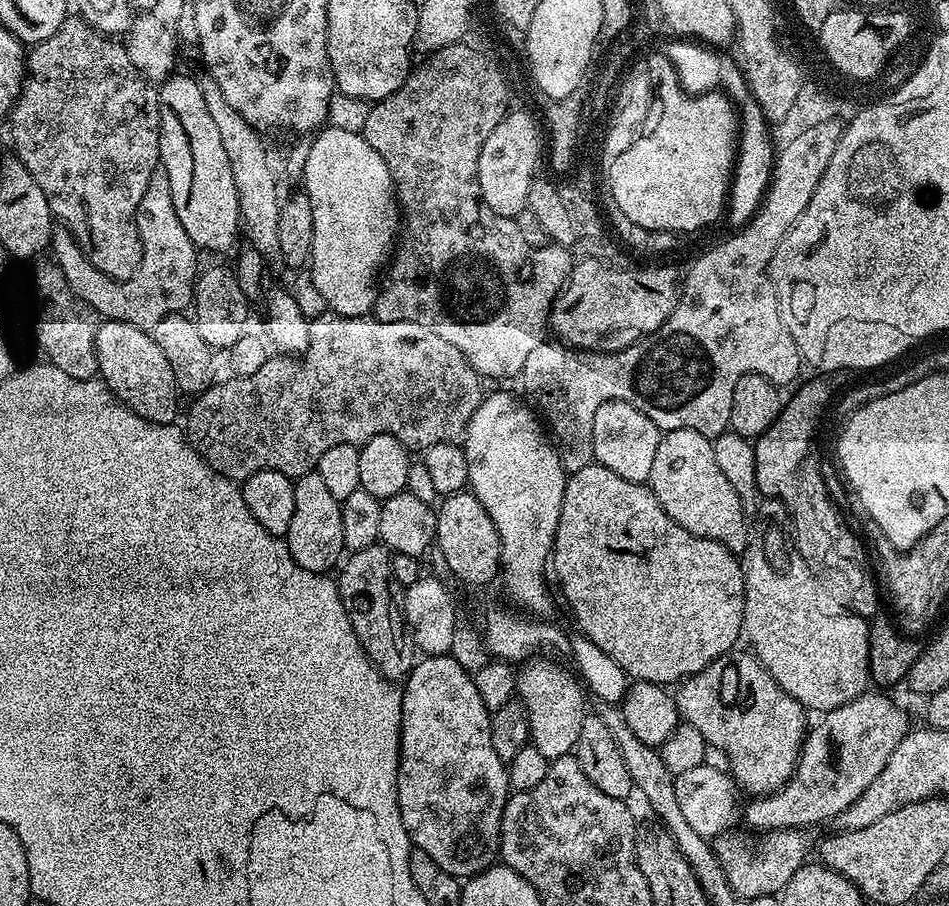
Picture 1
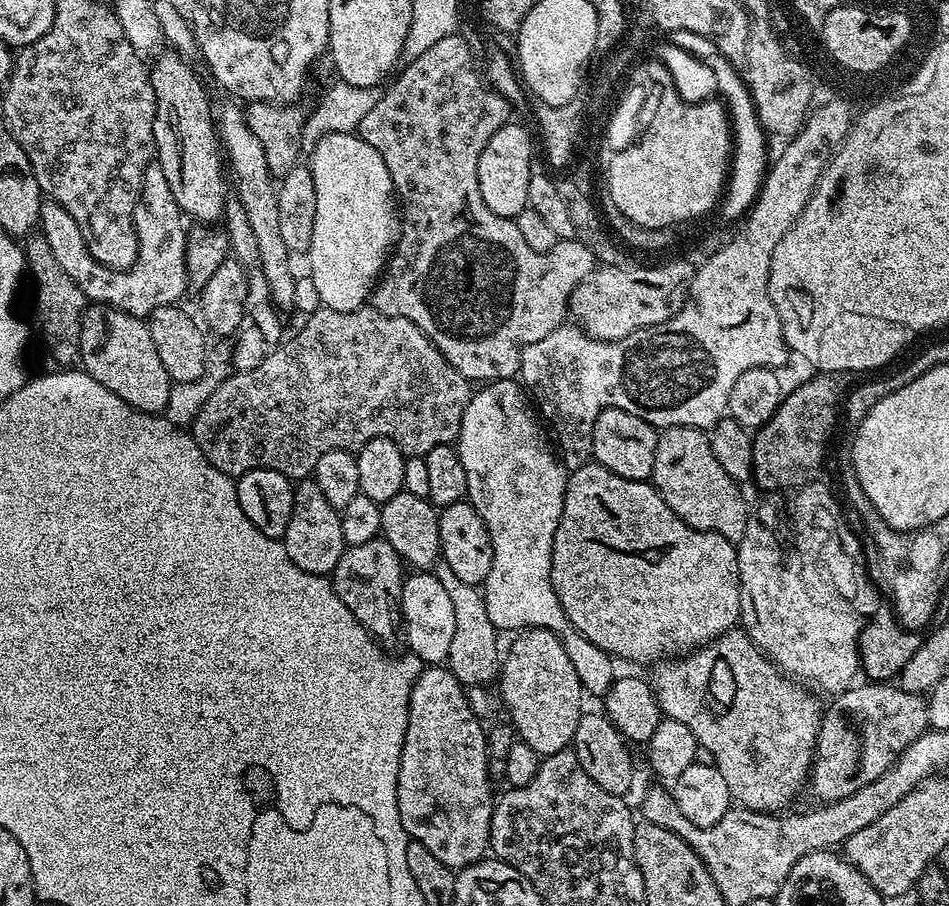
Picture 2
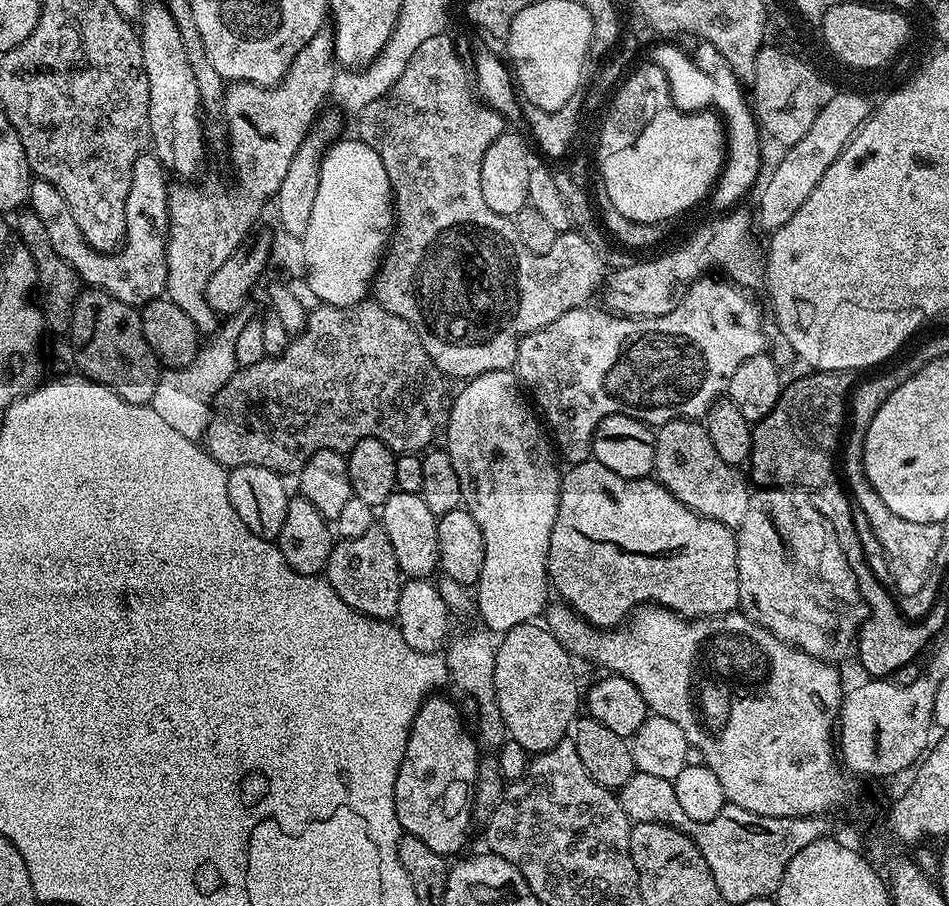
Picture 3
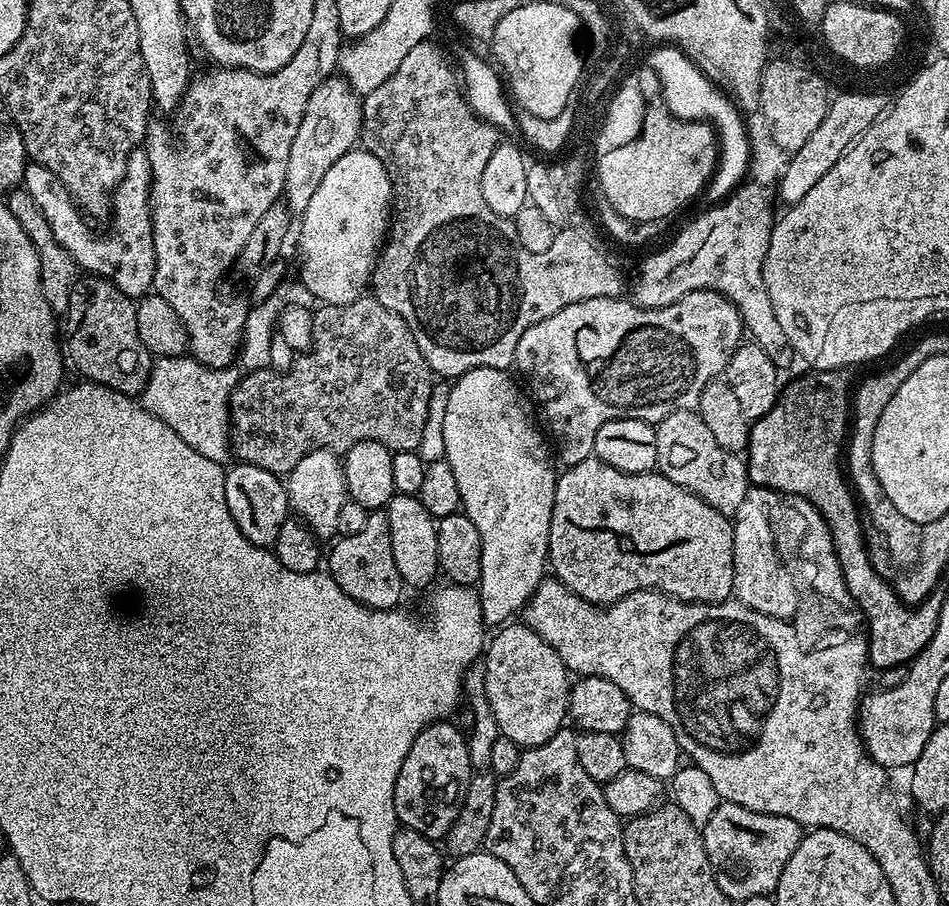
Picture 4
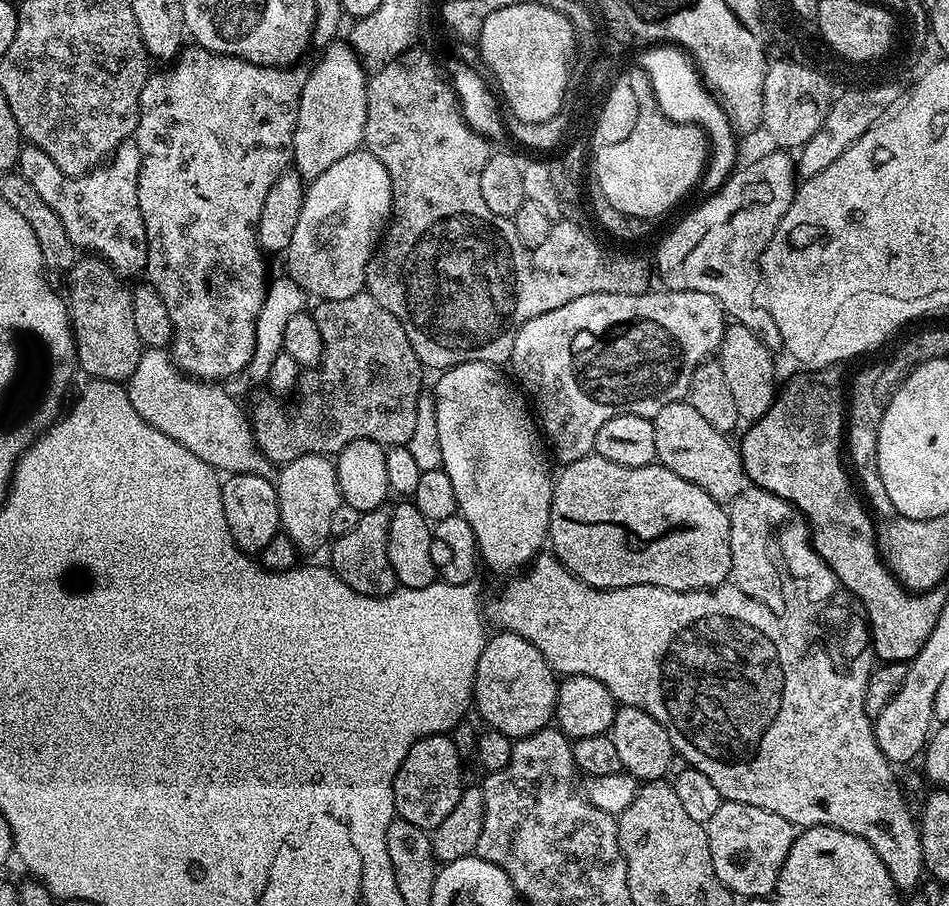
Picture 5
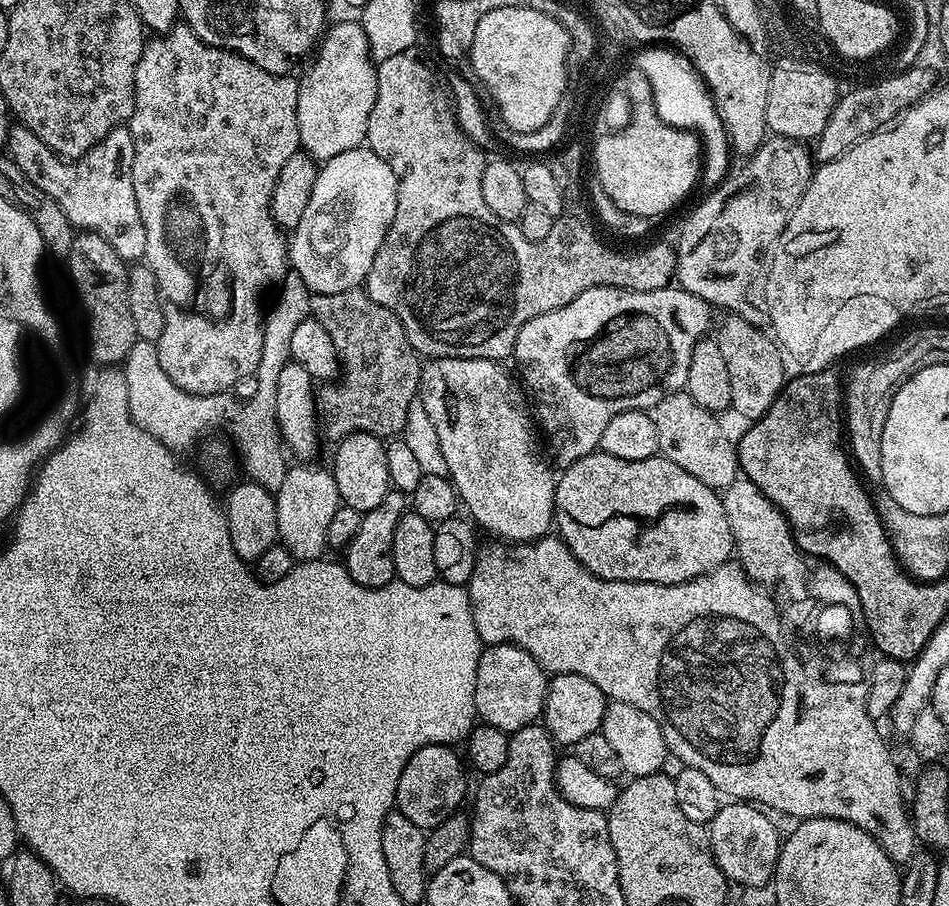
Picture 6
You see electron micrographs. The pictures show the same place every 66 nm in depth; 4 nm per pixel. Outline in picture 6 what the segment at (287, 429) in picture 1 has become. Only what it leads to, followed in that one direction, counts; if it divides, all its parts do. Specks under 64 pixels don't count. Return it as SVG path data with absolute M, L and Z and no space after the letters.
M351 288L342 294L315 294L311 297L311 319L318 321L325 328L326 334L330 334L330 342L336 351L336 359L338 361L338 383L324 382L316 388L316 419L318 427L325 441L339 442L345 440L350 434L355 432L365 432L371 436L379 436L381 438L396 438L401 435L400 432L408 424L408 411L411 410L412 404L417 403L418 393L420 391L420 374L422 371L422 360L418 353L413 350L412 343L406 338L406 330L402 326L402 322L398 322L398 318L390 311L386 310L386 306L378 306L378 302L374 302L374 298L368 296L367 291L360 288Z

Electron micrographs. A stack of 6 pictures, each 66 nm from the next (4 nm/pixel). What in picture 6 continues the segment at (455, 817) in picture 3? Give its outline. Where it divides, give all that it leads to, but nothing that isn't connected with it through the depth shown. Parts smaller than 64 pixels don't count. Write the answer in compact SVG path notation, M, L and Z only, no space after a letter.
M431 744L422 746L422 750L415 752L410 762L406 762L402 778L398 778L395 807L406 814L414 826L425 830L434 829L461 807L459 804L464 800L468 784L464 781L465 761L461 753L459 756L456 751L455 747L447 744Z

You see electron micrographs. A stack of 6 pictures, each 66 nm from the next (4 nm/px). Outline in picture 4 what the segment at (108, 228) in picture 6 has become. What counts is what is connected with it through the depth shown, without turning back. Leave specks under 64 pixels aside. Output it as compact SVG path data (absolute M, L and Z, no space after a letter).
M143 147L135 148L126 162L126 174L122 182L118 182L114 193L116 232L108 232L105 236L88 232L76 201L72 199L66 186L62 186L62 182L58 182L58 178L54 178L54 174L46 170L46 166L31 162L25 166L22 186L30 194L30 198L38 202L38 210L46 214L46 222L50 222L50 230L54 230L54 238L58 238L58 244L66 250L66 254L70 254L70 258L74 258L77 269L106 278L115 288L122 290L122 294L139 298L149 295L154 288L156 259L150 210L151 185L150 158Z

